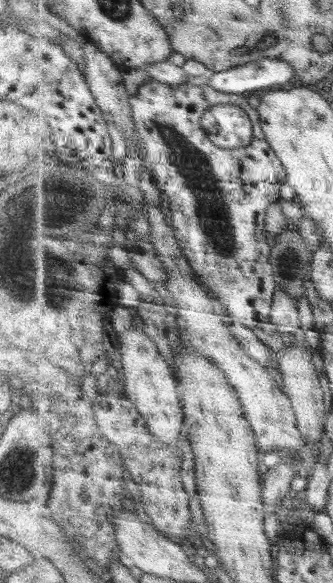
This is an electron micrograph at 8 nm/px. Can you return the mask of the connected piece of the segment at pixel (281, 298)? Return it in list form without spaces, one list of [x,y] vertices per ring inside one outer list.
[[[277,287],[272,323],[277,326],[279,334],[297,334],[301,331],[301,315],[297,299],[282,287]]]

